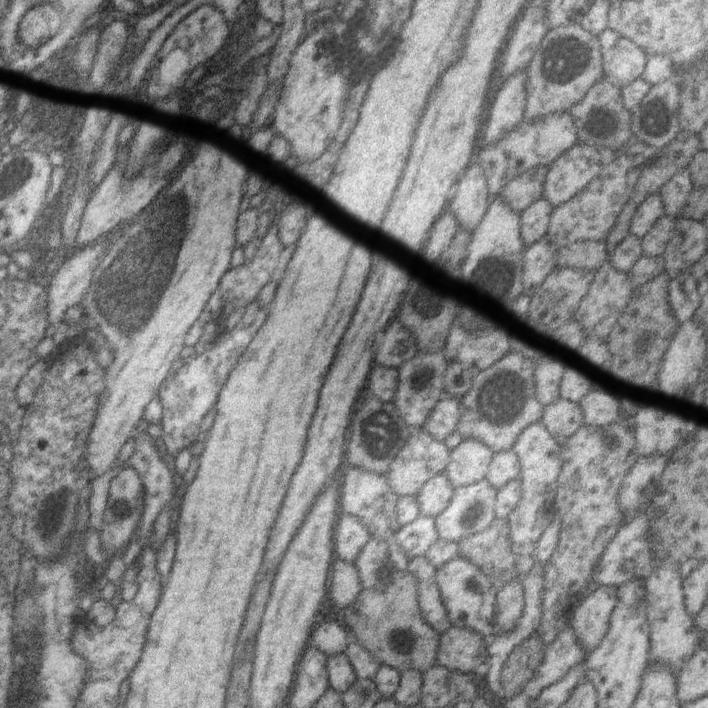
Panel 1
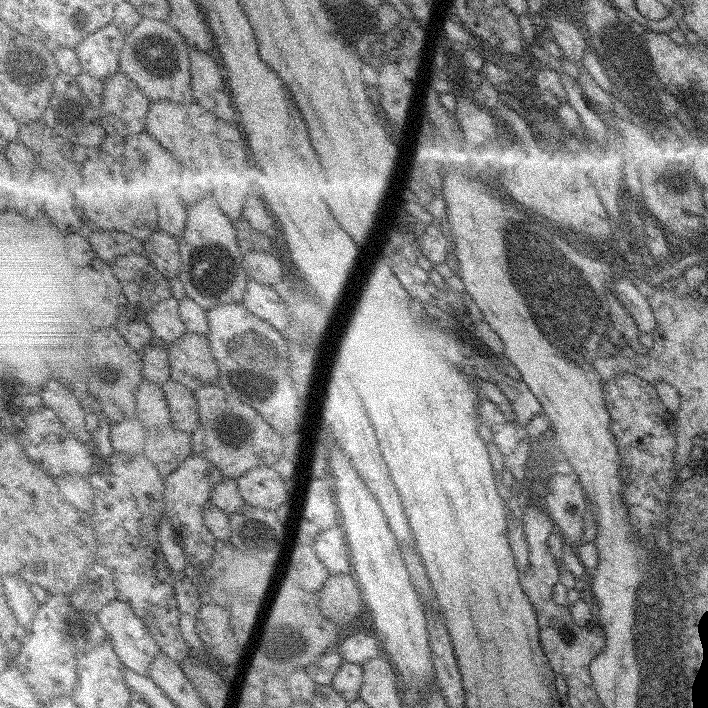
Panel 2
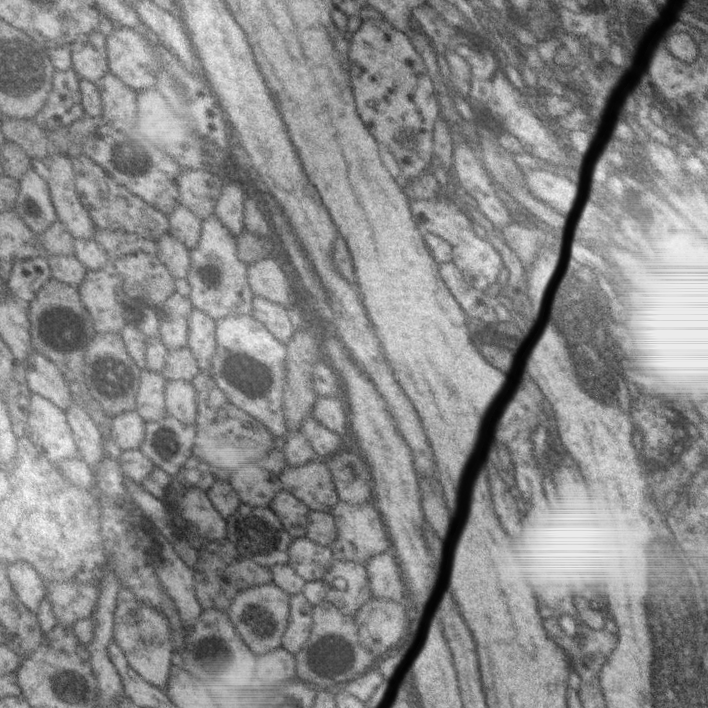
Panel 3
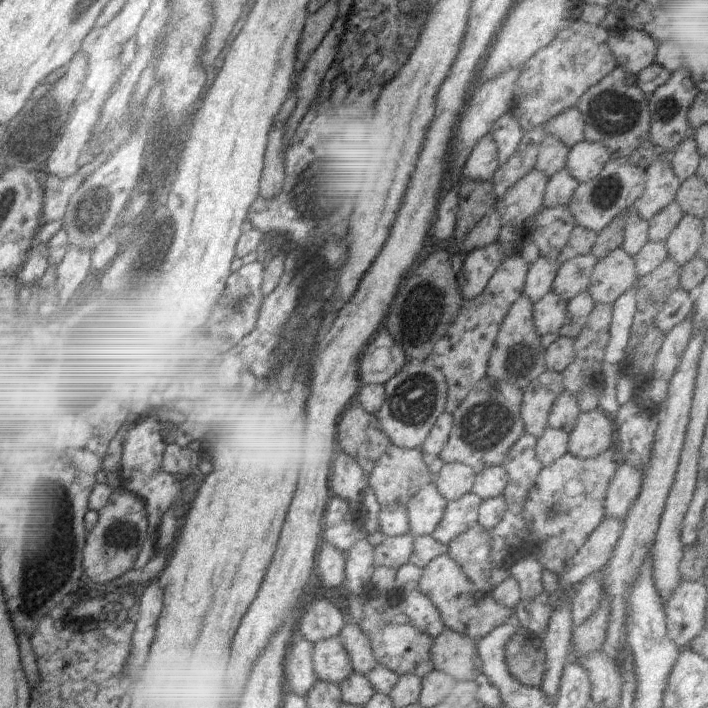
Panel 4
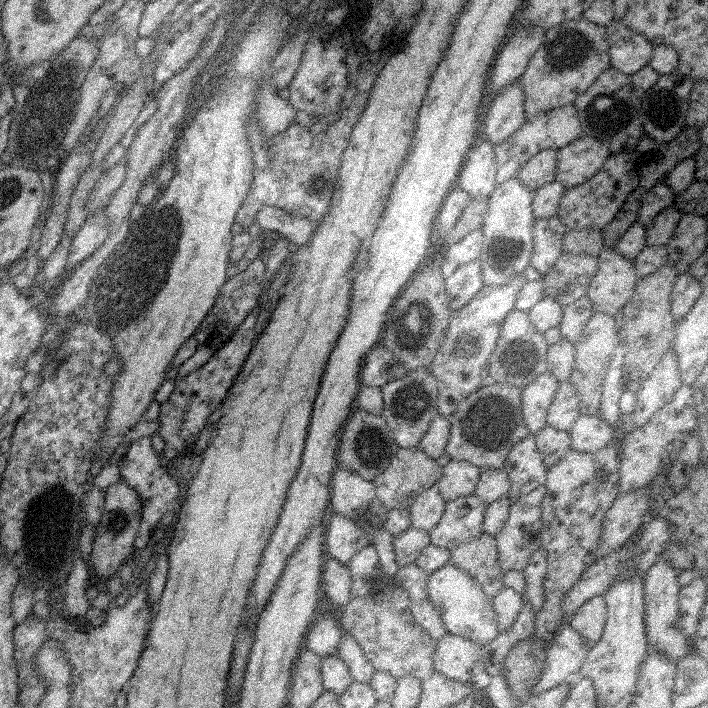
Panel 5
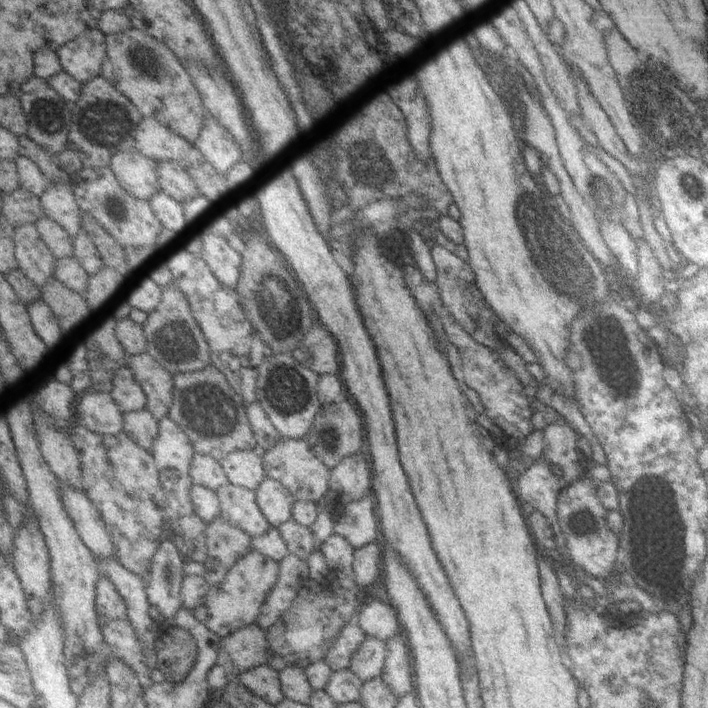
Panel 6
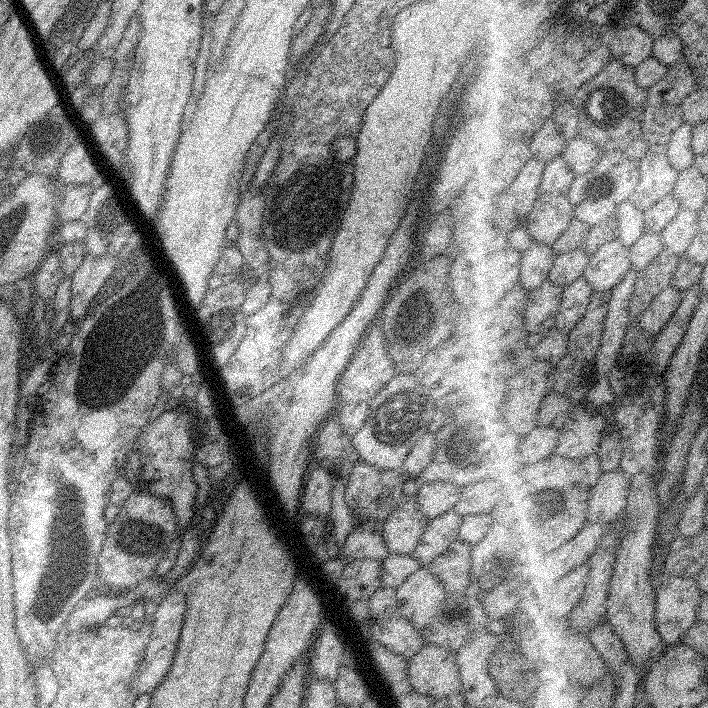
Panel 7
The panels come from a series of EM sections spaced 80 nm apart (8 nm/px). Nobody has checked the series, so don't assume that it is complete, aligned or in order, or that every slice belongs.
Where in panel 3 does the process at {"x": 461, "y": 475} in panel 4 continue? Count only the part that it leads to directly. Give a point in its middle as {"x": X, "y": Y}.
{"x": 254, "y": 487}

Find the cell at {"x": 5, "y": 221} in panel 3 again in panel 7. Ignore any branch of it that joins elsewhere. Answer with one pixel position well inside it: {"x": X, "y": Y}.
{"x": 678, "y": 236}

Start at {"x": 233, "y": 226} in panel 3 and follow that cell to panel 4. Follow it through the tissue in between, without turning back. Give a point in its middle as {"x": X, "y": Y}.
{"x": 483, "y": 163}

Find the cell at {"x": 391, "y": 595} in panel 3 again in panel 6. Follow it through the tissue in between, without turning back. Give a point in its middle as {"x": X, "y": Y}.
{"x": 358, "y": 524}

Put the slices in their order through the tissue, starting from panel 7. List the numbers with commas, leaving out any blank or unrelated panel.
7, 4, 6, 5, 1, 2, 3

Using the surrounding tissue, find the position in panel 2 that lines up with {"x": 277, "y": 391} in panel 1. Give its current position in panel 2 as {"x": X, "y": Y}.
{"x": 403, "y": 395}

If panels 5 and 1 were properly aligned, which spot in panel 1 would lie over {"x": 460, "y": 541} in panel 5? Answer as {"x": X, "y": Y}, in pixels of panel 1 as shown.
{"x": 467, "y": 528}

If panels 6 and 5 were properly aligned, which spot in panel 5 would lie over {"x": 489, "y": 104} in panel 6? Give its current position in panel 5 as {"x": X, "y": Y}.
{"x": 202, "y": 123}

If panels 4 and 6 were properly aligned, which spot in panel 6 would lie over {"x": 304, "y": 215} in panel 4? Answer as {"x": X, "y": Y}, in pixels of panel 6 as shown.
{"x": 388, "y": 196}

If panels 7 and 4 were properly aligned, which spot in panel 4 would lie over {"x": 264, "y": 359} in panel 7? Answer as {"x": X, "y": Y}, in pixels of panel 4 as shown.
{"x": 285, "y": 339}

